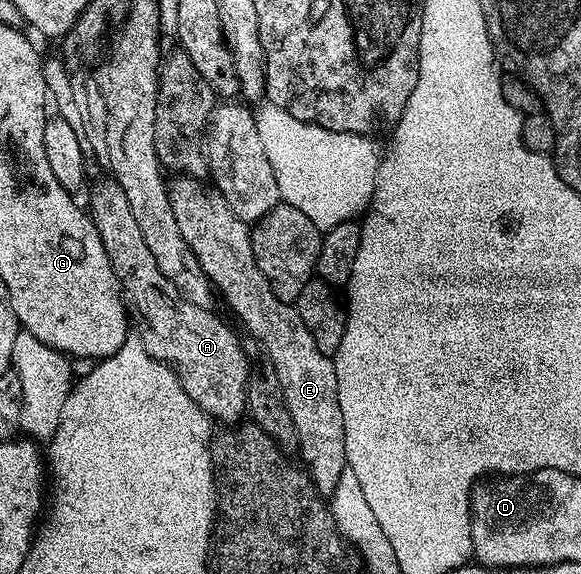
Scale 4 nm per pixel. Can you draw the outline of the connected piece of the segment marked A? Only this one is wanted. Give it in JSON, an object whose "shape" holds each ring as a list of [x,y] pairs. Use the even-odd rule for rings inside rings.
{"shape":[[[107,181],[98,183],[92,190],[92,210],[90,206],[90,217],[98,228],[98,236],[102,236],[102,244],[106,248],[106,256],[110,256],[110,264],[120,281],[120,293],[124,296],[124,305],[128,311],[128,316],[135,333],[142,340],[146,352],[150,352],[150,356],[154,356],[159,362],[166,363],[175,372],[176,379],[182,384],[186,396],[190,396],[190,400],[194,400],[194,404],[198,404],[198,408],[202,408],[209,418],[215,420],[217,423],[224,422],[220,424],[239,423],[241,421],[239,418],[242,416],[245,417],[248,409],[248,371],[250,369],[250,357],[248,358],[247,352],[244,351],[244,346],[240,343],[239,336],[216,315],[216,312],[187,302],[174,288],[174,284],[170,284],[170,280],[166,280],[166,276],[162,276],[162,272],[158,272],[158,264],[154,264],[154,256],[150,256],[150,248],[146,248],[146,239],[142,236],[138,223],[134,221],[134,216],[130,212],[130,204],[126,204],[126,192],[122,192],[122,188],[116,181]]]}

